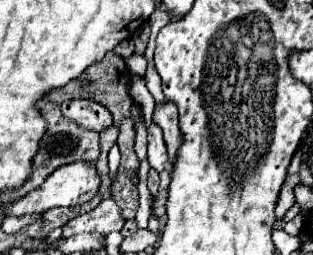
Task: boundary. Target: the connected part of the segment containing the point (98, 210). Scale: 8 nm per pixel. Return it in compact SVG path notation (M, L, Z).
M109 197L104 199L96 208L78 216L78 218L72 218L64 230L62 230L62 238L66 236L74 236L74 234L80 234L80 232L98 232L102 236L114 232L114 230L120 230L124 226L124 218L120 216L120 208L118 204Z

